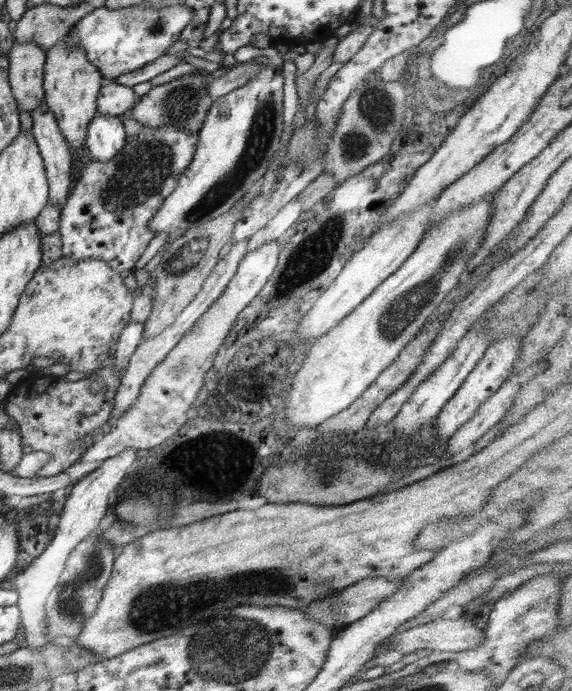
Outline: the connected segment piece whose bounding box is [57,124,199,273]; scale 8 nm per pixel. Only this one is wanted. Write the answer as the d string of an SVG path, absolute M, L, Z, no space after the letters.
M143 126L133 137L127 137L122 150L108 162L92 159L88 166L82 168L80 175L74 180L73 192L68 194L66 205L61 210L58 233L62 242L62 255L74 260L97 259L106 262L110 269L121 273L135 271L136 263L144 254L154 238L150 231L150 220L162 208L162 204L178 186L178 178L184 174L193 159L197 140L197 132L178 130L177 126L161 126L152 128Z

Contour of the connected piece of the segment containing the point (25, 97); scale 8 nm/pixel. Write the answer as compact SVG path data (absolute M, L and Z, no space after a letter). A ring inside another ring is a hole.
M14 42L9 57L9 83L18 108L31 113L45 100L43 66L46 52L35 42Z

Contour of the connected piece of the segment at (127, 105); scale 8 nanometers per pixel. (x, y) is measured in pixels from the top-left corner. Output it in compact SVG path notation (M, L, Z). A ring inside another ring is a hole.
M110 80L104 82L100 89L97 112L121 117L126 110L130 110L138 102L138 99L139 95L134 92L133 87L122 86Z

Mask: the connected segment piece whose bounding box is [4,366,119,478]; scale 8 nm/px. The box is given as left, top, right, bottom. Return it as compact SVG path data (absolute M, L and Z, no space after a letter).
M107 366L98 368L92 377L100 377L105 382L105 388L98 394L89 389L91 377L80 380L70 376L31 374L18 382L8 398L5 398L6 412L19 424L22 452L44 451L51 456L37 472L38 477L48 478L62 474L66 468L77 463L82 454L75 449L75 444L110 420L119 384L117 372L112 366Z

